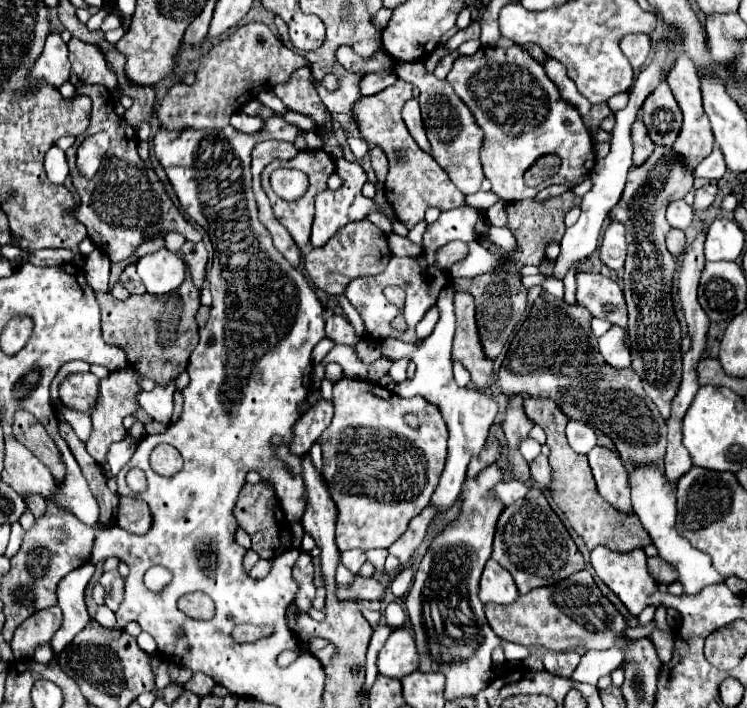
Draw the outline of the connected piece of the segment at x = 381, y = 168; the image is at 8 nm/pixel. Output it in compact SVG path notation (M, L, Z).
M378 146L370 151L371 166L377 176L379 182L385 182L385 176L387 176L387 158L381 156L383 150Z

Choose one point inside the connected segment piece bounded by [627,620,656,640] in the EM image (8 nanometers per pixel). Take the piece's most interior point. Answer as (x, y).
(634, 633)

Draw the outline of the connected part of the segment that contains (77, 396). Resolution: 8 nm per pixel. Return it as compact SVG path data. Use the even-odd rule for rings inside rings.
M91 372L71 374L61 384L59 396L69 410L91 414L91 408L95 408L99 396L99 378L93 376Z

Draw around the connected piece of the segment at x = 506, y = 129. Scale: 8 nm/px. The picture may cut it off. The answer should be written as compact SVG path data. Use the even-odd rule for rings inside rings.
M495 46L487 48L487 52L477 50L471 56L457 56L447 74L447 82L467 104L483 130L483 170L493 184L493 192L505 202L533 198L551 184L575 182L591 174L595 166L593 138L579 110L561 98L557 84L547 78L543 66L519 46L507 50ZM541 154L557 154L561 158L561 168L555 176L531 188L523 182L523 172L535 162L535 156Z

